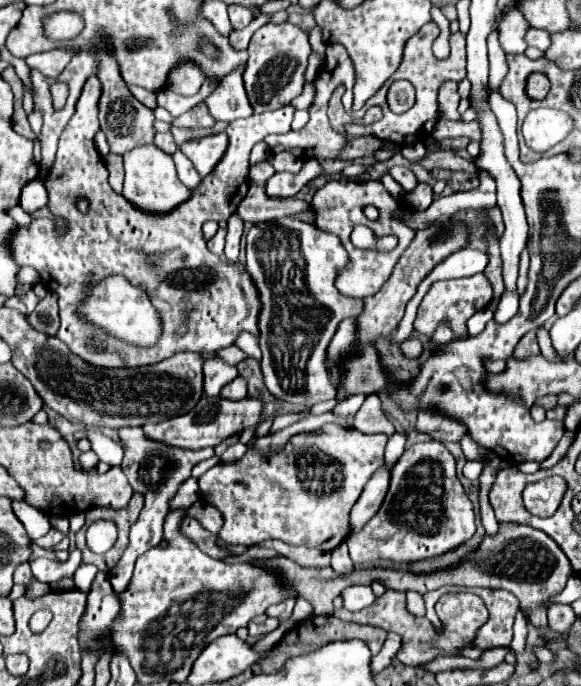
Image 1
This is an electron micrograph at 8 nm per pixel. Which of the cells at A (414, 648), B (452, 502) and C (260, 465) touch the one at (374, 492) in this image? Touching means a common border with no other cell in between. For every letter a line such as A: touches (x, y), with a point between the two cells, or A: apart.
A: apart
B: touches (381, 503)
C: touches (359, 497)

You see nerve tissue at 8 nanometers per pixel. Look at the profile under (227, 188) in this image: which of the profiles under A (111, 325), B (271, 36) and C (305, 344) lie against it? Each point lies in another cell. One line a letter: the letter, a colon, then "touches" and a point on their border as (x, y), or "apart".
A: touches (135, 286)
B: touches (271, 110)
C: touches (258, 297)

